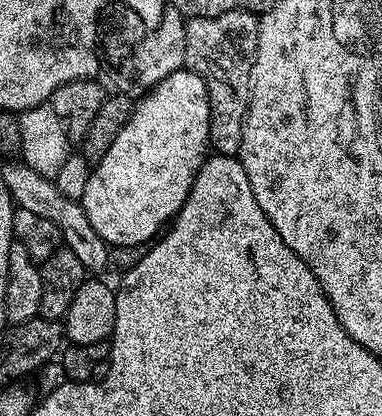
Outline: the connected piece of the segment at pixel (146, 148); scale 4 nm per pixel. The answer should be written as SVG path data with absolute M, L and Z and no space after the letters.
M189 70L168 74L168 78L149 89L133 105L127 124L116 135L108 152L93 165L80 203L84 214L88 214L88 222L92 222L96 229L96 234L100 234L100 238L104 238L111 246L149 245L184 206L209 148L210 103L204 82Z

